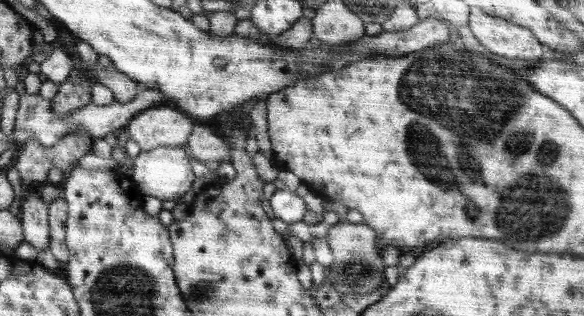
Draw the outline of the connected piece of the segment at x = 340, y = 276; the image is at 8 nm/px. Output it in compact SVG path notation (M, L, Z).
M340 221L331 226L327 239L333 256L331 265L327 266L330 269L328 280L341 295L346 295L346 293L365 295L382 285L381 273L386 265L376 248L376 233L370 225Z

